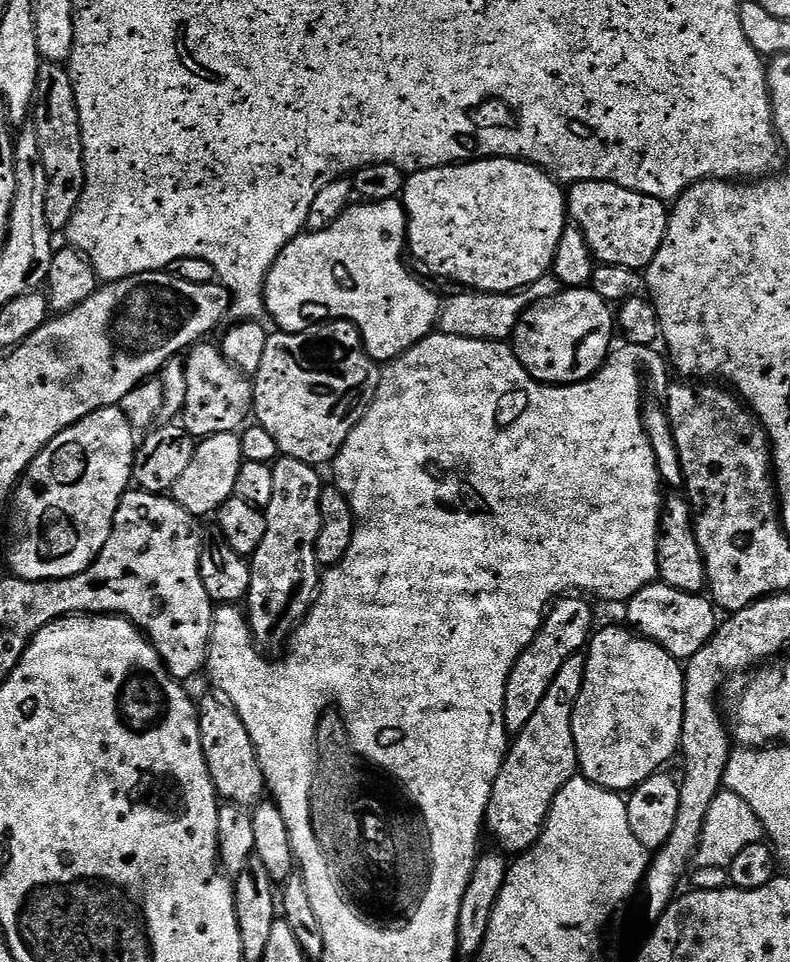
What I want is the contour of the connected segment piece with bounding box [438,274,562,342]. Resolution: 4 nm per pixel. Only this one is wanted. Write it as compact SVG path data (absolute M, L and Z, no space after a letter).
M551 274L538 278L530 286L517 292L474 292L460 290L457 296L443 301L438 328L445 336L458 338L474 338L475 340L495 340L497 342L511 341L512 332L518 326L522 314L530 310L538 302L546 298L554 298L562 290L558 278Z

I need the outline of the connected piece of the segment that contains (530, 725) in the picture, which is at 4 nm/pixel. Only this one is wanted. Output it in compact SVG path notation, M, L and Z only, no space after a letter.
M583 651L566 658L562 670L558 670L554 682L550 682L546 698L542 698L538 710L534 710L534 718L526 722L521 732L515 733L504 757L502 770L492 784L486 832L501 844L499 847L505 853L519 854L535 846L536 841L541 839L554 798L560 793L562 786L566 786L566 782L577 775L572 715L578 702L578 694L582 694L587 661L587 655Z

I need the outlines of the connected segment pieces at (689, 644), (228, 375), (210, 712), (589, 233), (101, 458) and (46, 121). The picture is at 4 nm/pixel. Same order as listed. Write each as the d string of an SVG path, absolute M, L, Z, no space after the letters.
M663 582L647 584L645 588L638 590L638 594L627 601L626 608L627 623L639 635L662 646L675 660L681 662L687 662L691 656L698 654L698 650L702 650L702 646L710 642L718 627L717 609L707 595L674 590Z
M212 342L195 345L186 356L186 400L182 424L194 438L227 432L239 433L249 423L254 412L253 381L231 364L217 345L215 348L208 343Z
M208 690L204 697L199 697L198 715L202 750L217 796L221 801L241 806L261 803L263 796L260 795L265 795L266 792L262 766L254 742L250 738L250 730L246 730L238 710L234 710L234 702L230 702L226 694Z
M584 180L581 184L571 185L567 189L566 199L571 223L580 228L582 234L586 234L586 242L590 242L590 250L599 263L637 270L647 269L648 263L662 246L662 238L666 238L669 205L653 196L626 190L626 186L618 186L613 180Z
M113 406L110 408L99 408L94 414L82 418L74 426L62 430L33 458L27 472L20 477L20 482L16 485L14 507L10 512L10 517L12 516L12 545L8 548L8 564L12 567L11 575L13 577L21 580L65 580L86 571L100 557L100 551L104 549L112 533L114 514L118 510L120 500L124 497L124 493L129 491L130 485L133 483L137 447L138 436L131 422L128 421L127 415L120 406Z
M41 63L36 83L36 98L34 101L34 119L38 130L38 146L42 146L42 163L46 166L46 222L53 233L60 234L68 227L80 205L84 193L84 143L80 129L78 102L74 94L72 77L65 65Z

